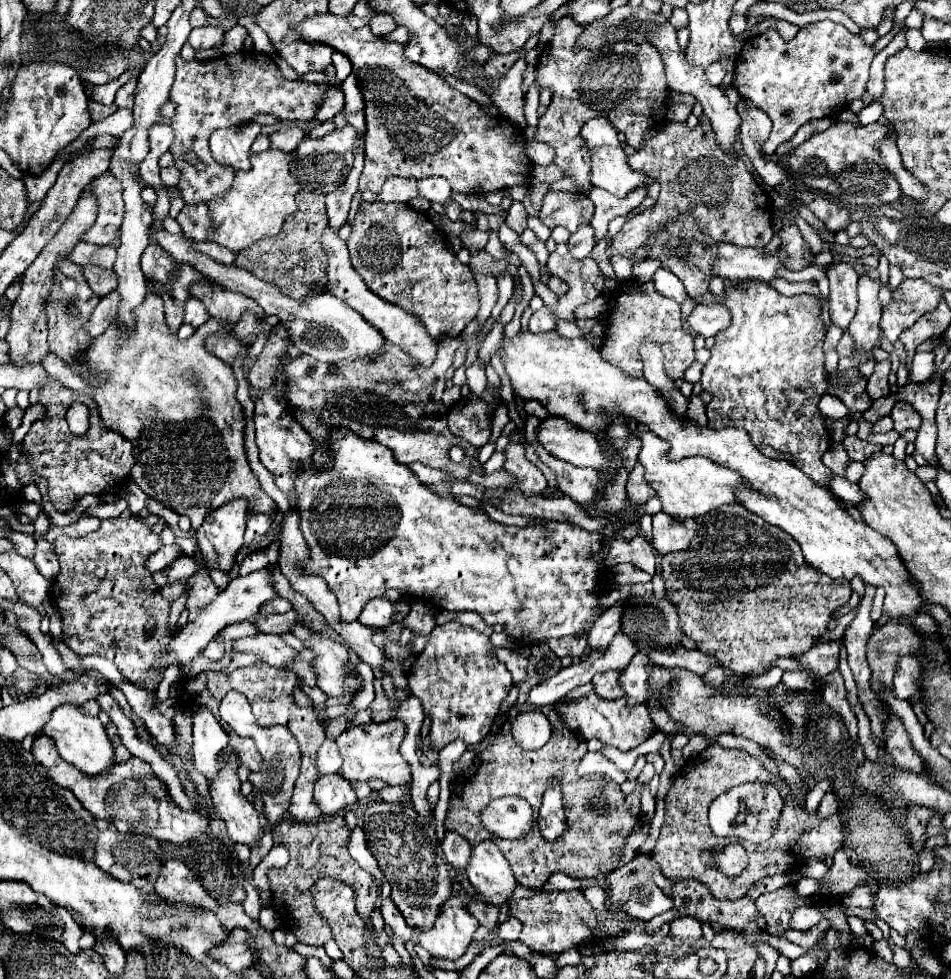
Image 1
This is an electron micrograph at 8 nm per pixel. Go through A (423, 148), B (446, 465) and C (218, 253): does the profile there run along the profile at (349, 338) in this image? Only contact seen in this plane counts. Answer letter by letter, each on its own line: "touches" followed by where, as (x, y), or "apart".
A: apart
B: touches (344, 359)
C: touches (209, 256)

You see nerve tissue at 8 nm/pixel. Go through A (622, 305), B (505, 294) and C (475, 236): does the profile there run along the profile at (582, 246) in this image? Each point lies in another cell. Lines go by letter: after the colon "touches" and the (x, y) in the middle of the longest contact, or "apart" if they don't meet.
A: apart
B: apart
C: apart

